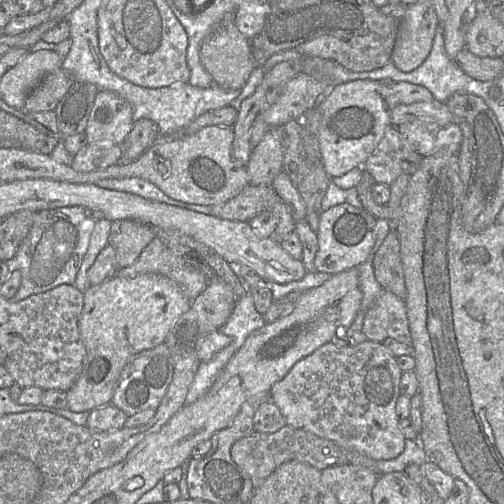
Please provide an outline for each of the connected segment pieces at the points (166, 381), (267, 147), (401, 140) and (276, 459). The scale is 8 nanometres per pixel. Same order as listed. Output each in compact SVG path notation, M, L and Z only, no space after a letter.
M165 343L135 355L122 371L111 403L127 416L147 409L156 409L163 399L173 376L173 359Z
M271 127L252 148L247 164L250 185L271 187L274 178L283 171L283 141L281 127Z
M389 124L362 168L372 175L376 183L390 186L400 175L412 175L419 168L422 158L397 127Z
M289 425L274 433L253 431L251 435L239 439L232 445L230 455L254 484L260 484L280 465L291 460L307 463L321 471L332 466L349 464L347 451L333 441Z

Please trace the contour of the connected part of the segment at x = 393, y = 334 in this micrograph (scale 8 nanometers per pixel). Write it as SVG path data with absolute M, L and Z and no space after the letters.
M383 290L365 312L361 330L367 339L382 343L387 338L412 345L405 301Z

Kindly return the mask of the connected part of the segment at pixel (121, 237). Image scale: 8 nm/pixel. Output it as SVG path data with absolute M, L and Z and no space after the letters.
M139 221L114 224L109 243L116 251L117 271L131 266L155 237L155 228Z

